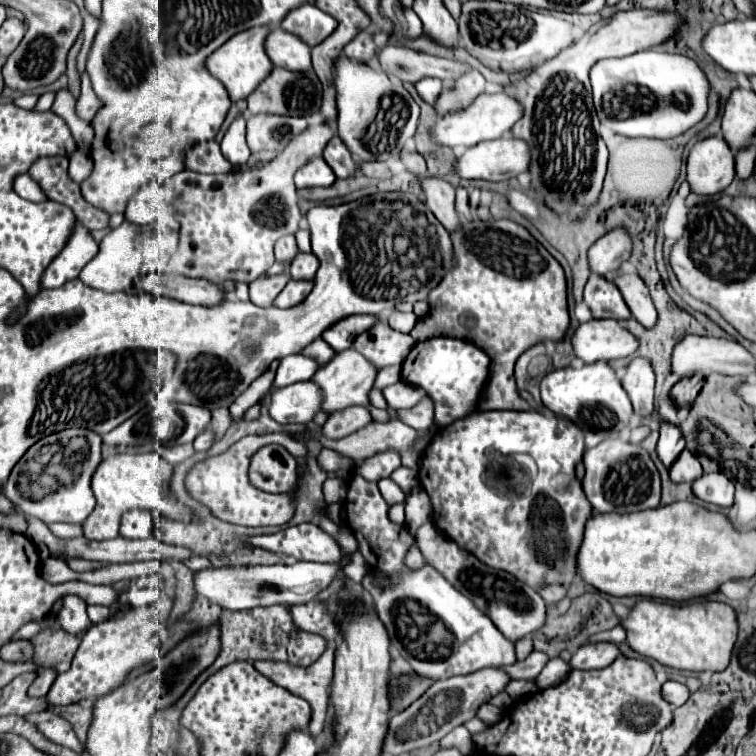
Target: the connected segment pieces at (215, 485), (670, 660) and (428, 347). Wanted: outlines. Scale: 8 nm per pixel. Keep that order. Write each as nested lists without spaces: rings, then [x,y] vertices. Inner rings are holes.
[[[271,433],[271,435],[263,435],[263,437],[251,435],[251,437],[239,439],[225,453],[197,463],[187,475],[187,489],[191,491],[191,495],[195,495],[197,501],[203,501],[213,511],[213,515],[223,519],[223,521],[247,525],[247,527],[285,525],[291,519],[293,495],[265,493],[265,491],[253,487],[251,481],[249,481],[249,475],[247,475],[251,457],[255,455],[257,449],[261,449],[267,443],[279,443],[283,447],[287,447],[287,451],[293,453],[295,459],[299,461],[299,473],[303,473],[301,463],[303,463],[303,457],[305,457],[305,447],[299,441],[295,441],[291,435],[285,435],[285,433]]]
[[[653,599],[637,601],[627,617],[621,619],[627,643],[633,651],[647,659],[655,659],[667,667],[683,671],[723,671],[737,639],[735,611],[717,601],[695,601],[687,605],[657,603]]]
[[[433,337],[423,343],[417,343],[411,349],[407,361],[403,363],[401,377],[407,383],[427,391],[427,395],[435,403],[435,423],[445,427],[453,423],[455,419],[475,411],[479,393],[489,375],[489,363],[491,361],[487,353],[477,349],[473,343],[453,339],[453,337]],[[455,405],[457,405],[457,417],[455,417]]]

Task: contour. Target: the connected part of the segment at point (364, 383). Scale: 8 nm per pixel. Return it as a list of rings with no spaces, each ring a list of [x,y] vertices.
[[[355,349],[337,353],[331,363],[327,363],[325,367],[319,367],[319,371],[311,377],[311,381],[313,381],[315,385],[319,385],[321,395],[323,395],[323,399],[321,399],[321,411],[325,411],[327,415],[331,415],[331,413],[337,413],[337,411],[347,409],[347,407],[361,405],[361,407],[369,409],[373,421],[381,421],[381,423],[389,421],[387,411],[377,409],[377,407],[371,407],[371,403],[369,403],[369,391],[371,391],[371,387],[373,387],[375,375],[377,375],[375,367],[371,367],[371,363],[367,363],[367,361],[363,359],[363,355],[359,355]]]

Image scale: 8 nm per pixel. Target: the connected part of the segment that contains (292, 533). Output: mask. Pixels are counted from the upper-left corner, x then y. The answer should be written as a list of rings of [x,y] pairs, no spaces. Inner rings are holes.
[[[315,523],[295,525],[273,535],[255,535],[243,541],[251,547],[279,551],[283,555],[295,557],[297,561],[339,563],[339,559],[343,557],[335,539],[319,529]]]

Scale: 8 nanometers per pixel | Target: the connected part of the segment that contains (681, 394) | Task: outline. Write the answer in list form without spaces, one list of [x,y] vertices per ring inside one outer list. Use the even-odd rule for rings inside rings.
[[[703,377],[681,379],[679,383],[675,383],[671,389],[671,401],[675,403],[675,407],[689,407],[691,401],[695,401],[701,385],[703,385]]]

